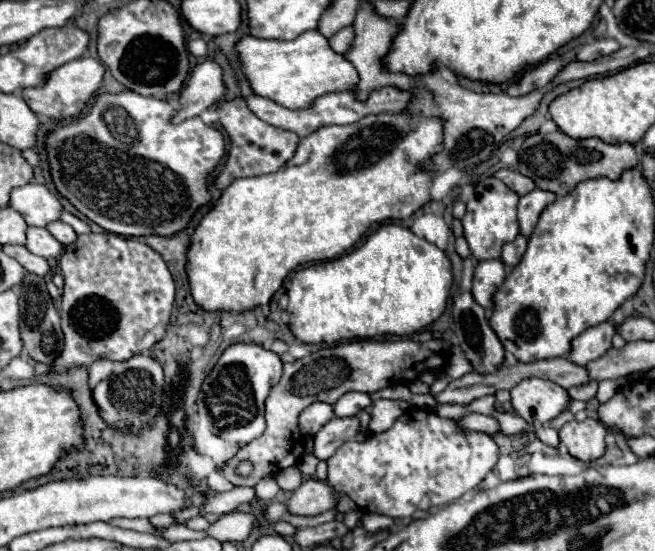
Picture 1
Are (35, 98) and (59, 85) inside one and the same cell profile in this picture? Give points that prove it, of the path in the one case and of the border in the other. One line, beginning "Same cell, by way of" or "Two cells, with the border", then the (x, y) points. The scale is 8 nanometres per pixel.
Same cell, by way of (47, 92)

